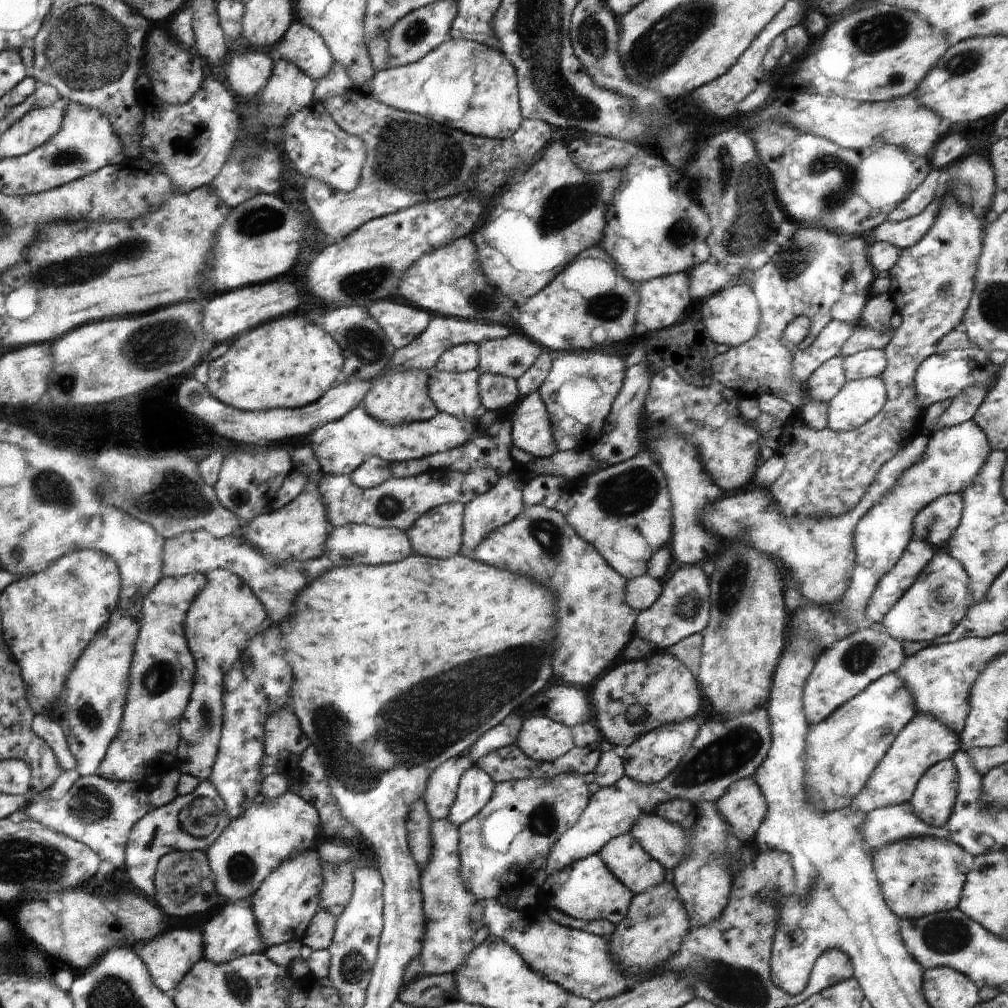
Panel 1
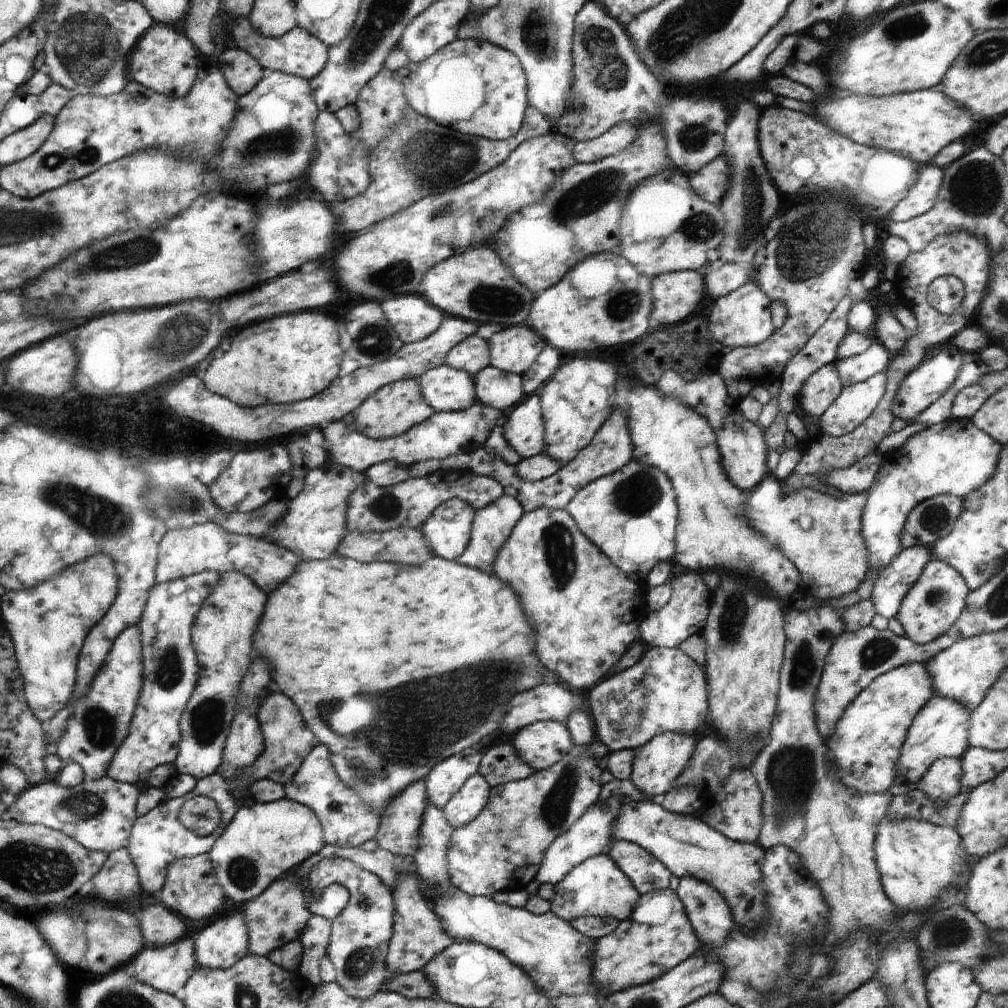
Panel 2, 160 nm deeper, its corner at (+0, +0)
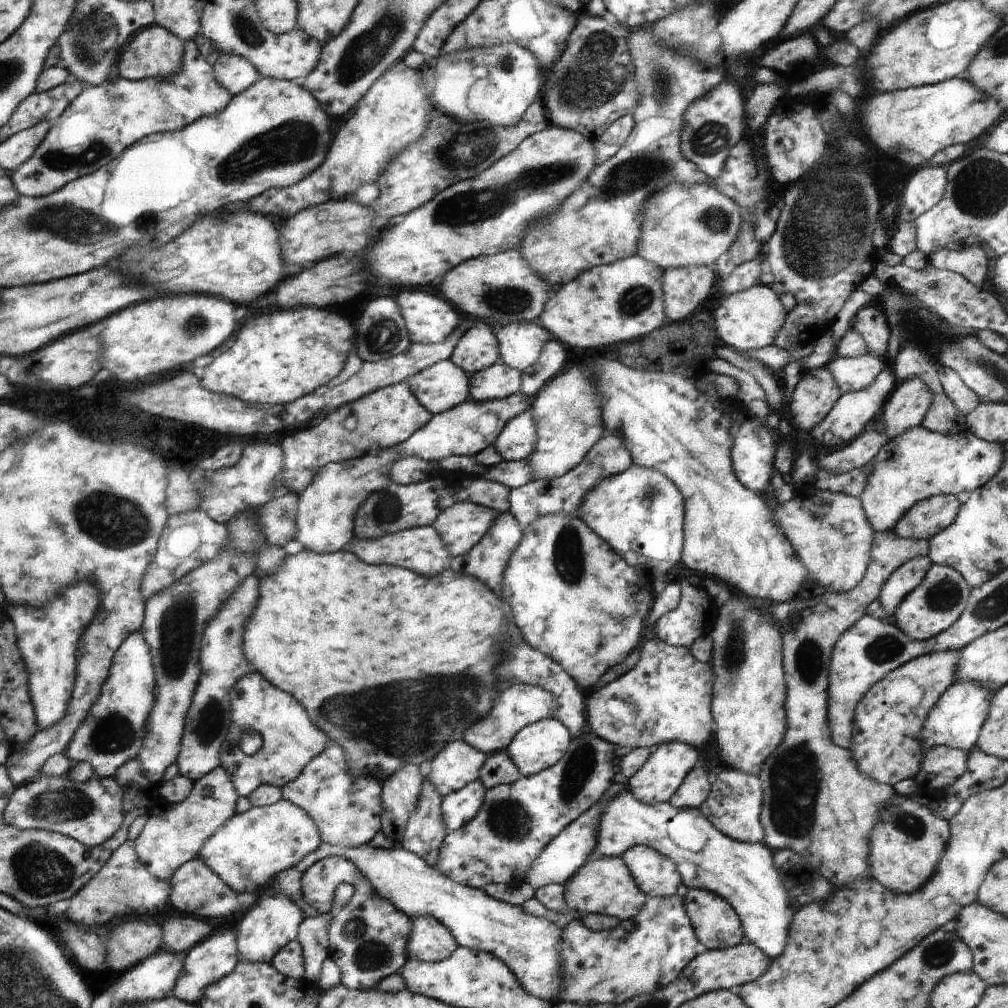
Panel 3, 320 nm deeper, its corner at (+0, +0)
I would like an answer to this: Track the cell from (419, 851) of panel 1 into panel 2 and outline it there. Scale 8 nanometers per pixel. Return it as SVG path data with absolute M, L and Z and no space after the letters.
M414 782L404 793L394 798L388 809L382 810L381 831L375 838L378 848L411 859L417 854L421 846L421 826L424 824L425 811L429 808L428 797L425 782Z

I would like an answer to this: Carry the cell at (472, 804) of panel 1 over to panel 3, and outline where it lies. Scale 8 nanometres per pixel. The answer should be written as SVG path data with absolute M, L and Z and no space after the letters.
M476 780L444 798L442 810L449 831L462 828L478 814L487 789Z

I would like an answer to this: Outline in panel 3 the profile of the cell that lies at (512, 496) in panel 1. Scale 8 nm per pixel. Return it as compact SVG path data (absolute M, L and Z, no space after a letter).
M499 513L493 525L488 529L488 532L486 532L476 546L473 546L469 550L468 554L458 555L452 558L450 568L453 571L458 571L465 575L472 575L501 598L504 571L514 549L521 541L522 535L521 526L517 523L514 516L512 516L512 513Z

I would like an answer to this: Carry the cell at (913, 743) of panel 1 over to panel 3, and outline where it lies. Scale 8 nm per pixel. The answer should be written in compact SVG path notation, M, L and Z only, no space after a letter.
M974 681L956 682L949 686L930 709L924 721L921 732L924 753L926 754L927 751L938 745L946 745L966 752L976 748L982 725L987 719L995 692L996 690L992 690L986 685L979 685Z

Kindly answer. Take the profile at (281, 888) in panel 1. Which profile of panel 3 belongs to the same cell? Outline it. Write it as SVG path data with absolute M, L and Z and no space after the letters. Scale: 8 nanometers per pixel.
M274 894L260 898L258 902L251 902L248 914L237 928L238 950L240 961L253 963L270 963L274 956L284 949L290 941L294 941L301 922L305 920L301 908L286 894Z

